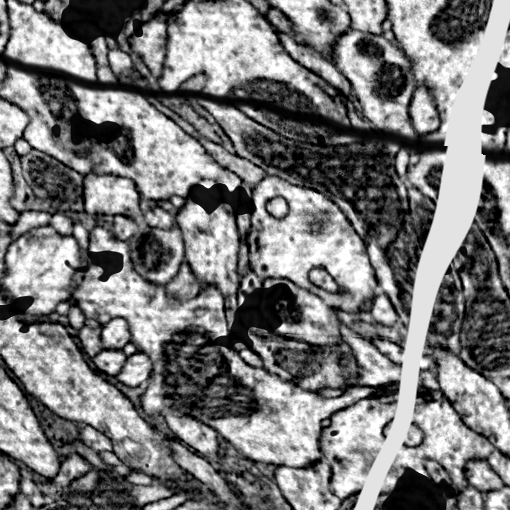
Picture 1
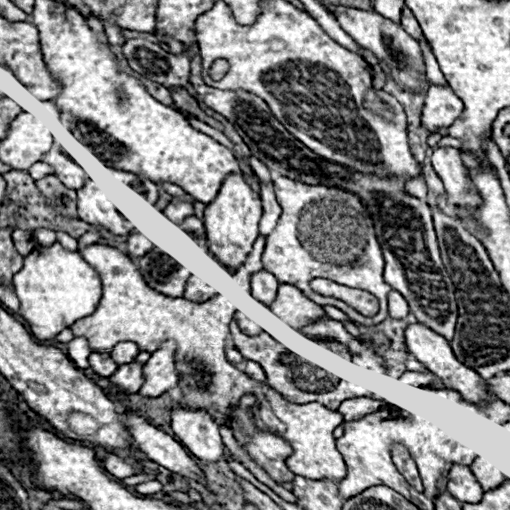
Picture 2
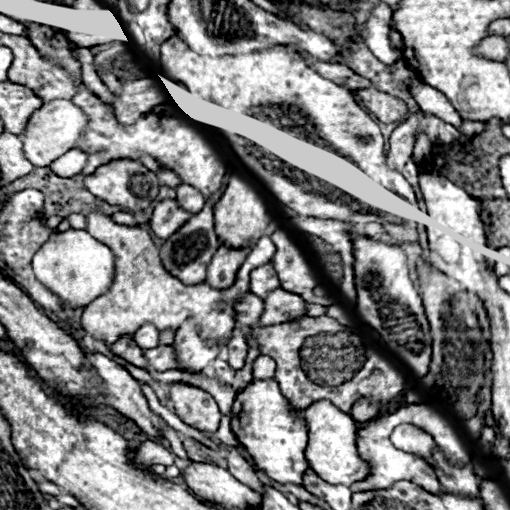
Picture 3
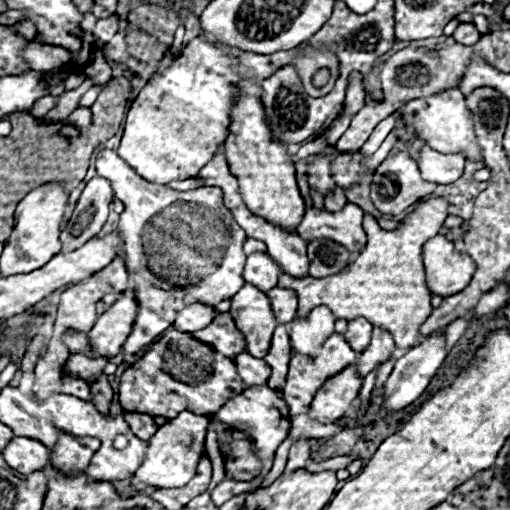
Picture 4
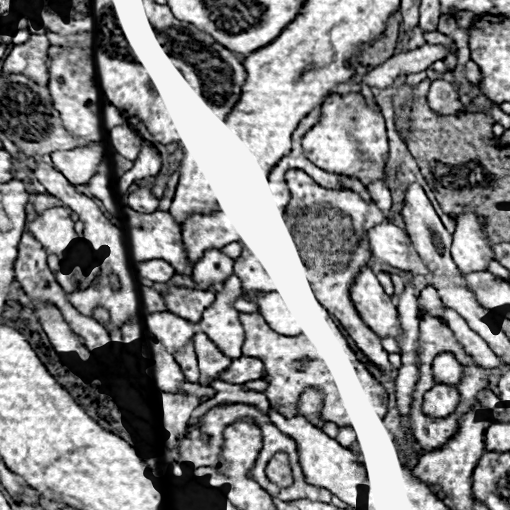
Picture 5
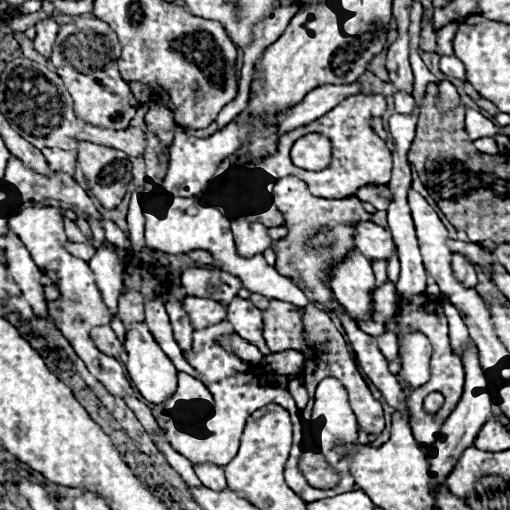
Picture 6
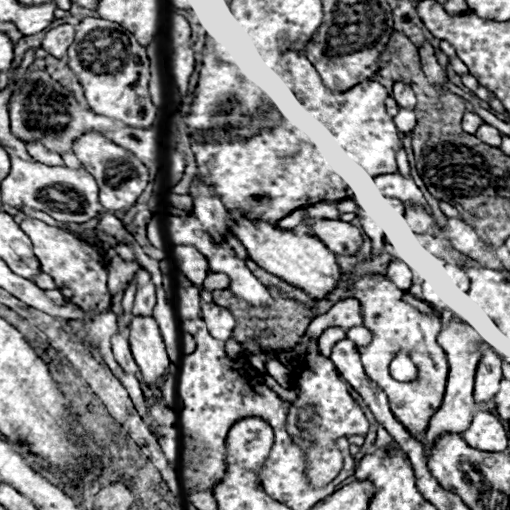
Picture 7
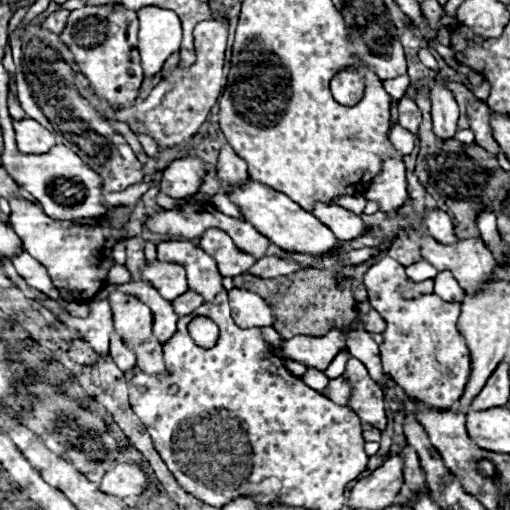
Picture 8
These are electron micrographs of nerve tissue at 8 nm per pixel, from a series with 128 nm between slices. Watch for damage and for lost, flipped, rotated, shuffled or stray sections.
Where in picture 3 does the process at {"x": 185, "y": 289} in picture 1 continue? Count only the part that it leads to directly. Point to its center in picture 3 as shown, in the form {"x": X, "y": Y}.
{"x": 221, "y": 273}

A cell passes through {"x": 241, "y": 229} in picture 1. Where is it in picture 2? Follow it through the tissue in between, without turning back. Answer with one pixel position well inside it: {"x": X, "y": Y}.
{"x": 271, "y": 212}

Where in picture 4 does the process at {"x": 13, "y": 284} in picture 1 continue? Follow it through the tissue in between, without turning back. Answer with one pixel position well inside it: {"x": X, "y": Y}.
{"x": 446, "y": 272}

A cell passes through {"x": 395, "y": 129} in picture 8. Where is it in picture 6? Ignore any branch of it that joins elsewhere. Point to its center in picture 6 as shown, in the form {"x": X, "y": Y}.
{"x": 403, "y": 100}

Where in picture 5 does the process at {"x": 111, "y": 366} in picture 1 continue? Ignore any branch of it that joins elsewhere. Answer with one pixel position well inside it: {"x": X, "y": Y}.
{"x": 162, "y": 367}

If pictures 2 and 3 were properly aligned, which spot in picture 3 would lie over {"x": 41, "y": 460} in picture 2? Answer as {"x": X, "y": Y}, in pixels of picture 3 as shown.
{"x": 55, "y": 447}

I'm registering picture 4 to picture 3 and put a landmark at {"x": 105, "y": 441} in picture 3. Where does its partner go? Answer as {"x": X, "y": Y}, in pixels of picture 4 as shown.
{"x": 409, "y": 441}

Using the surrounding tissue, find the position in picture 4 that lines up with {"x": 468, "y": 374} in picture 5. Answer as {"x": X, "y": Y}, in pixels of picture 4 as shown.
{"x": 46, "y": 379}

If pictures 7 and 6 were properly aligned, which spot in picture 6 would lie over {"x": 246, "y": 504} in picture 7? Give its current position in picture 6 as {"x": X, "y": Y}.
{"x": 265, "y": 499}

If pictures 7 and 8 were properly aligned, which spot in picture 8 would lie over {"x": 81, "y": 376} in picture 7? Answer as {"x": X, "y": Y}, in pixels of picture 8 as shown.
{"x": 69, "y": 371}

